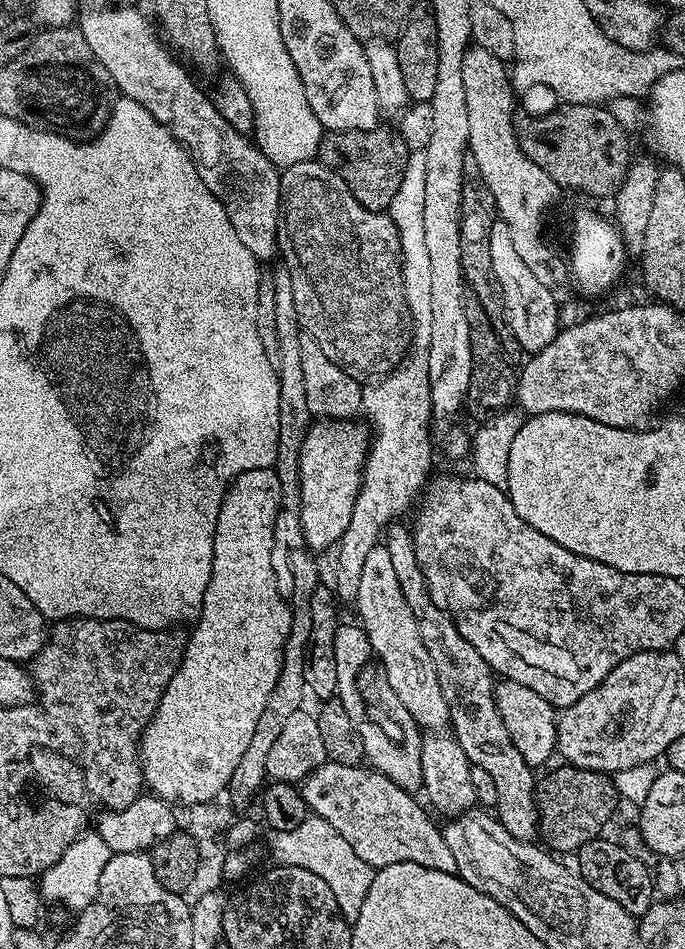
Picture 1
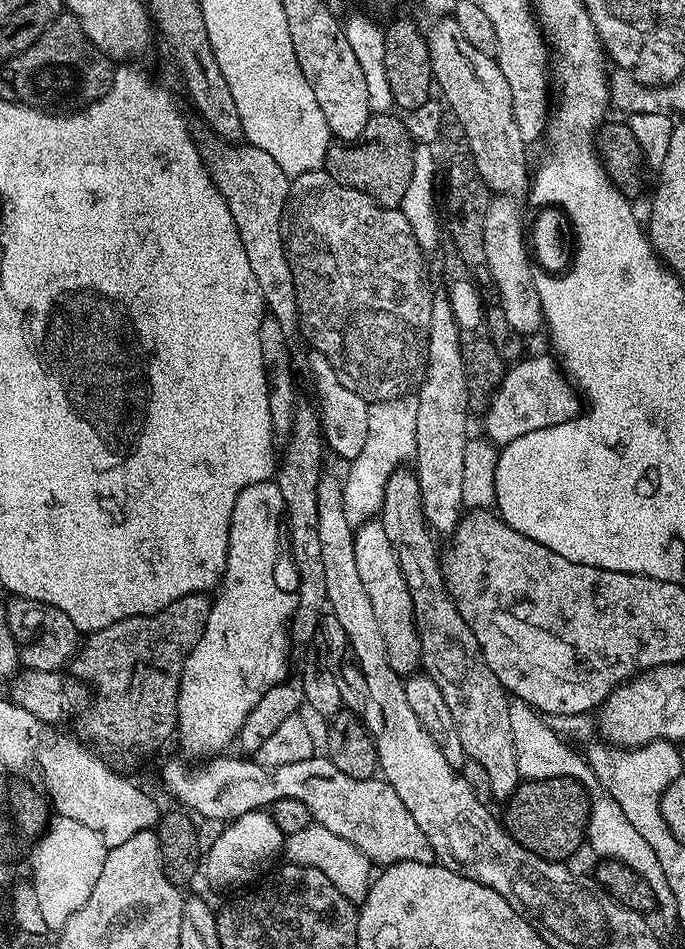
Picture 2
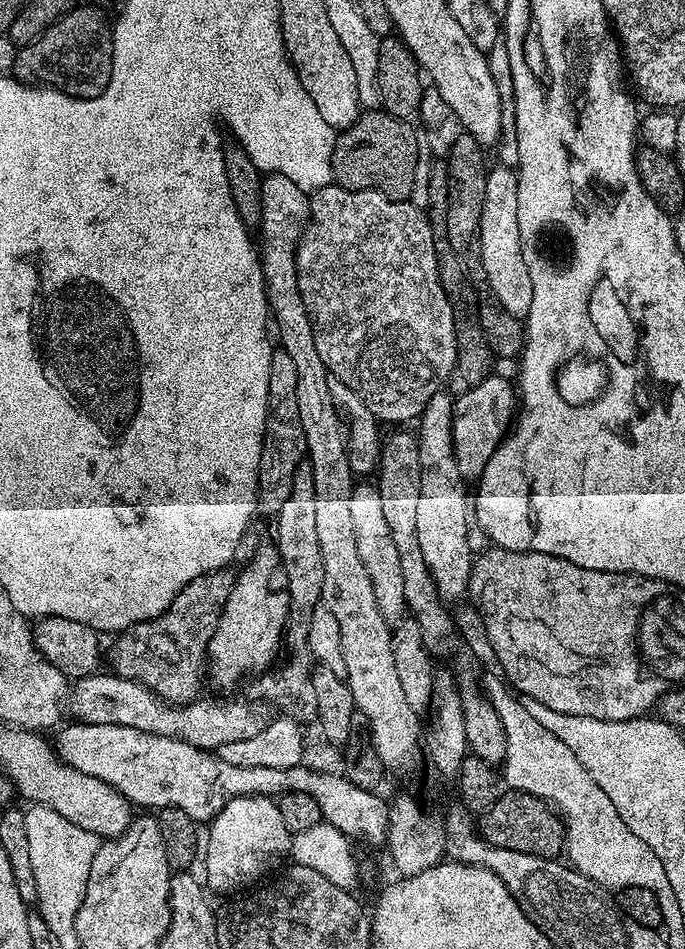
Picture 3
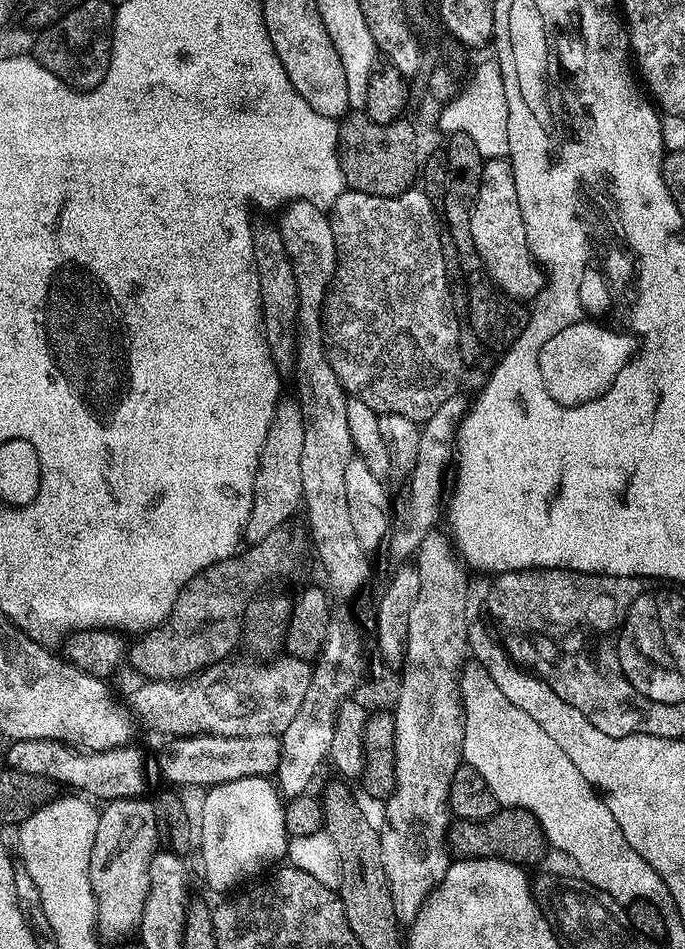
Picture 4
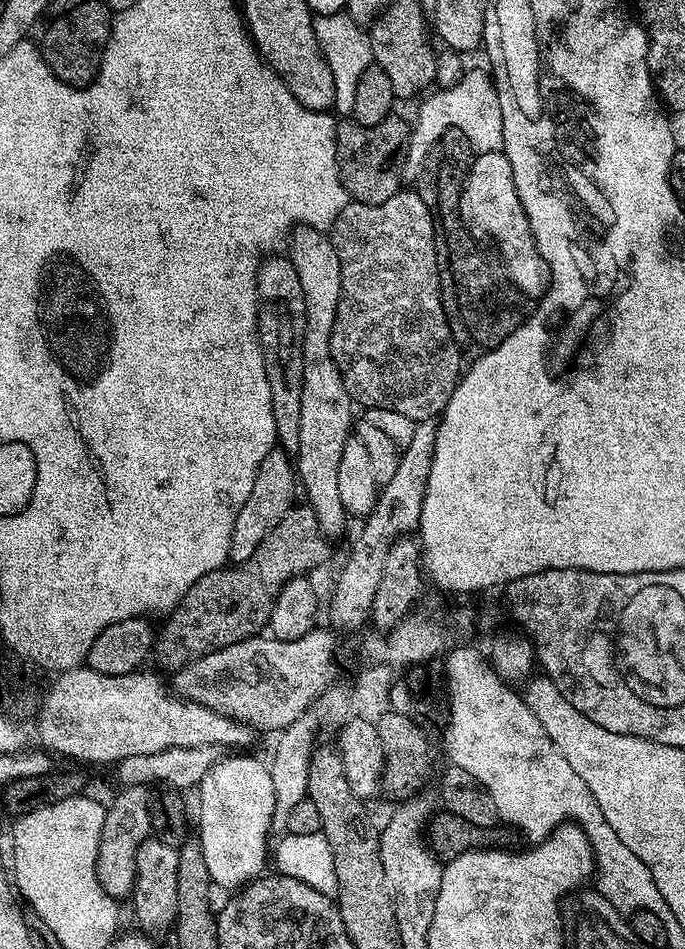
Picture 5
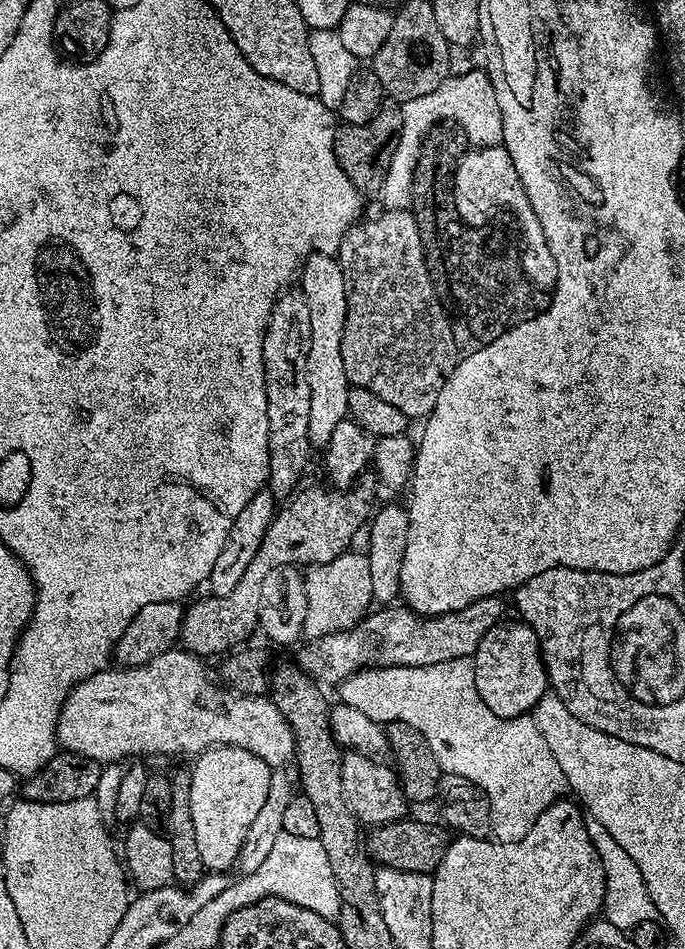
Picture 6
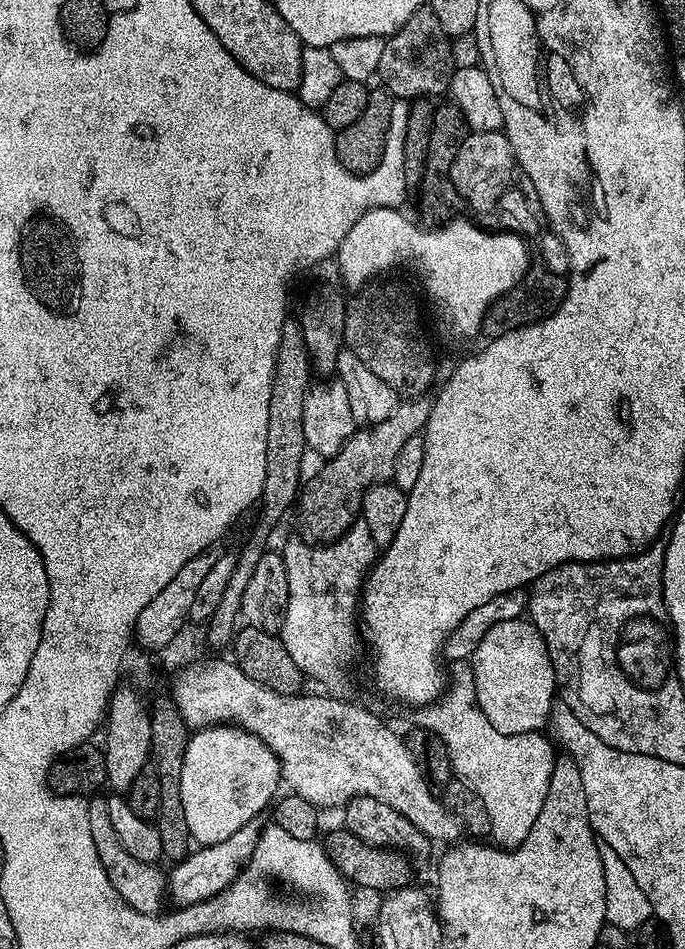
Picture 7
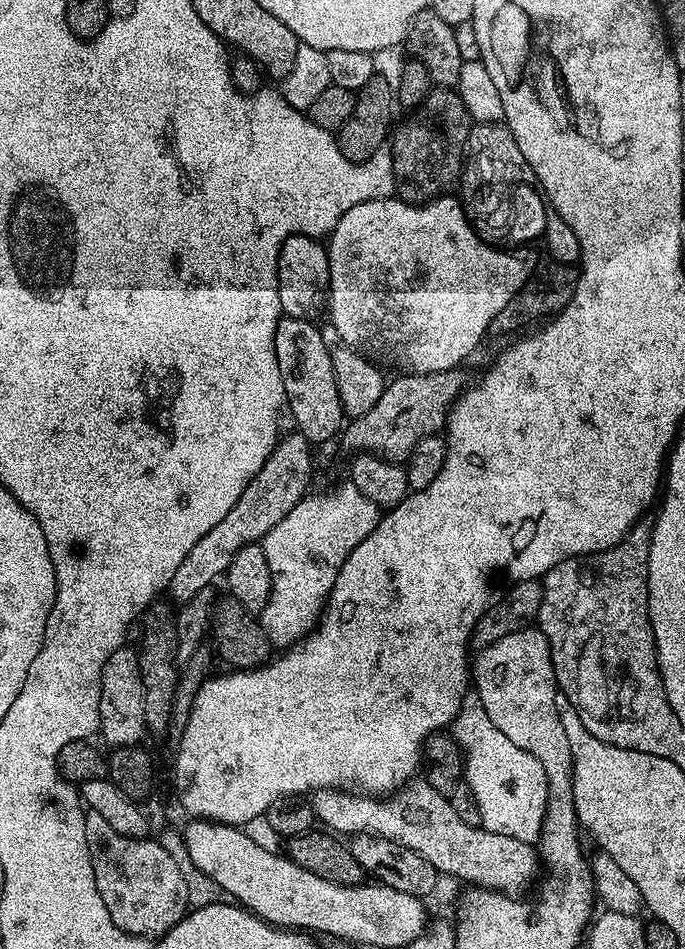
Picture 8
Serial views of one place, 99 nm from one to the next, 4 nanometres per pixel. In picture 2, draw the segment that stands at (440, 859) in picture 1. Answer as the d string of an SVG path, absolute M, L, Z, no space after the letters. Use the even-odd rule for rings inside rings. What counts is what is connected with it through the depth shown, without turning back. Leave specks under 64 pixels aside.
M217 754L205 759L197 763L200 764L197 768L187 768L180 760L166 761L160 772L165 790L174 799L181 800L185 804L181 805L197 817L205 816L219 822L231 822L247 812L271 809L272 804L282 798L298 798L298 802L310 810L315 823L326 826L326 830L338 834L338 838L346 838L346 842L358 846L373 865L437 863L430 842L426 842L426 834L418 830L418 822L410 818L410 810L402 806L402 798L394 794L387 780L350 778L350 774L342 774L342 770L338 770L338 766L334 766L334 762L324 754L314 754L302 762L273 768L257 764L252 758L228 755Z

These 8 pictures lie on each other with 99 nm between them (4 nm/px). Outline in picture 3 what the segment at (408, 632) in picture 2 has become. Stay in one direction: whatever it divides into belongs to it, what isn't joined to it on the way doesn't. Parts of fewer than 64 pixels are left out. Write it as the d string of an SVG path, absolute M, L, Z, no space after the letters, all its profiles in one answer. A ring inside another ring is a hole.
M360 482L352 489L350 498L350 515L354 525L354 539L358 545L358 554L366 574L370 574L370 586L374 586L374 602L382 610L382 618L390 626L395 626L405 619L408 603L406 586L402 582L402 565L398 559L398 550L394 547L394 538L390 535L390 526L386 523L382 511L382 498L376 492L375 483Z

